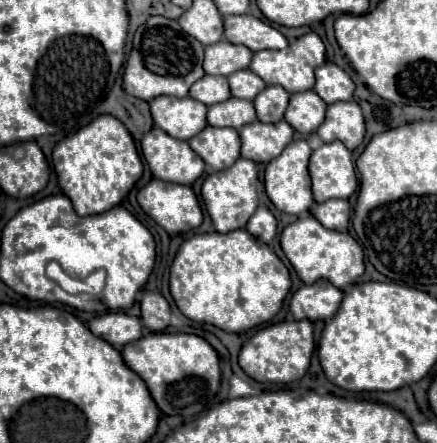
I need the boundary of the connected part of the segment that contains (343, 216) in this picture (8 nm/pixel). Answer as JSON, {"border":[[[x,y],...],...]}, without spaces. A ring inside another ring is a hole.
{"border":[[[345,199],[325,201],[321,205],[312,207],[311,212],[325,229],[347,231],[347,227],[349,227],[351,207],[349,207],[349,201],[345,201]]]}

